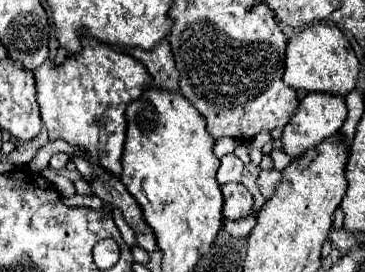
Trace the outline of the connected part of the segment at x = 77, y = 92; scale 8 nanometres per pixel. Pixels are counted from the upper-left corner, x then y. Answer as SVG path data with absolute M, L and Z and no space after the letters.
M84 37L80 53L66 57L60 65L44 61L34 71L34 79L36 101L50 139L68 141L72 147L86 151L88 161L94 165L120 175L120 155L126 133L124 109L152 85L152 77L148 77L144 65L128 53L114 51L98 39Z

